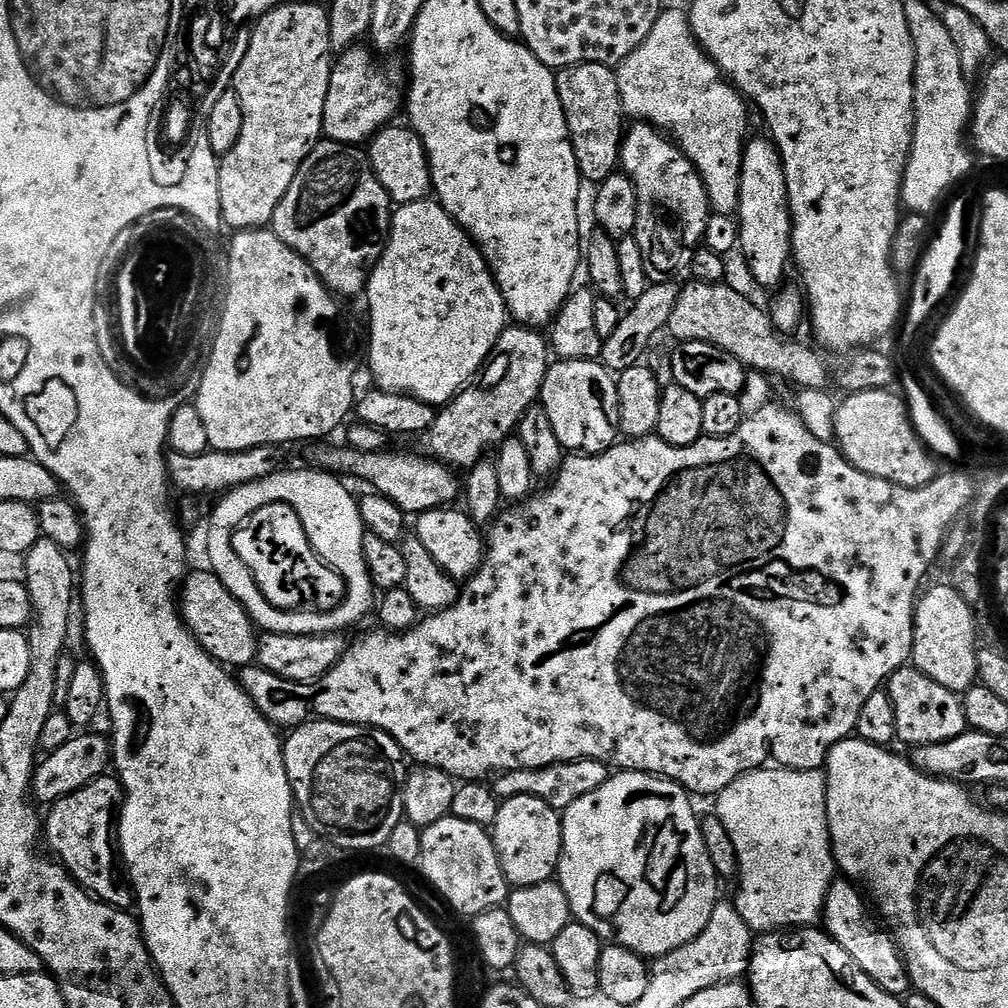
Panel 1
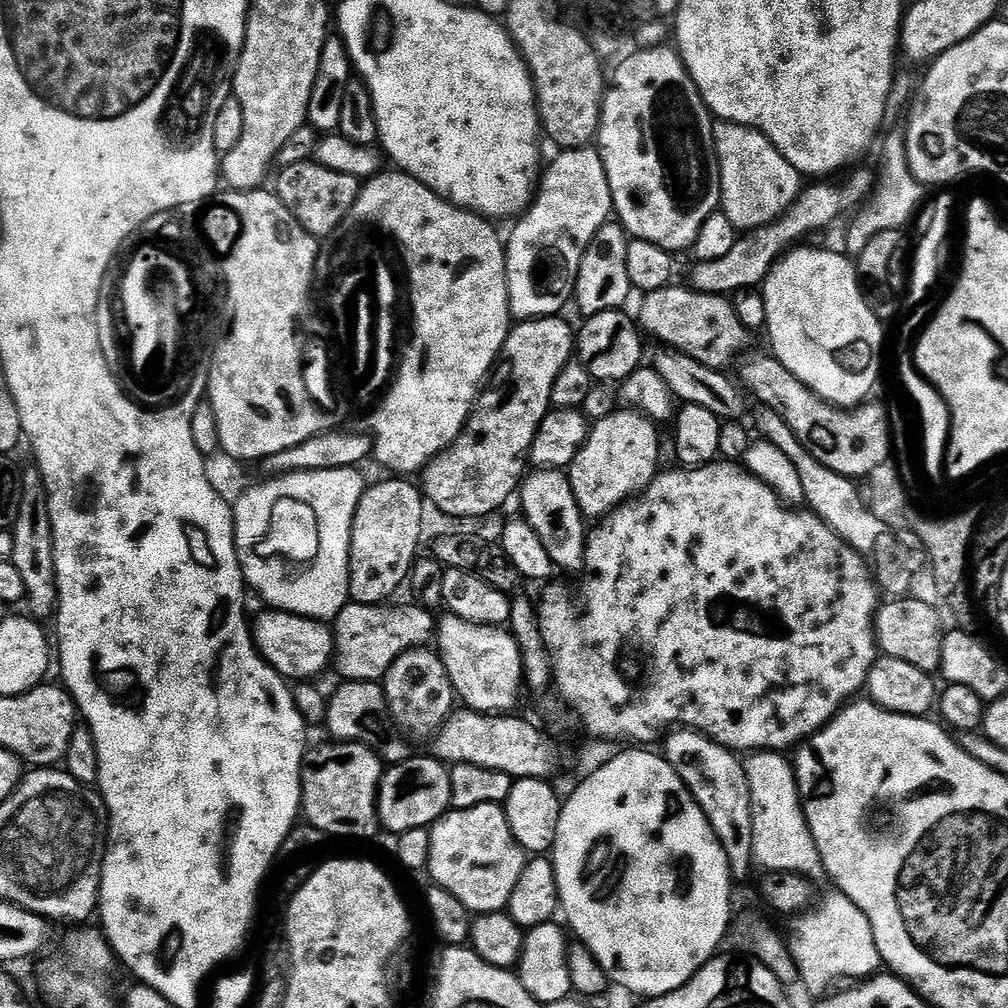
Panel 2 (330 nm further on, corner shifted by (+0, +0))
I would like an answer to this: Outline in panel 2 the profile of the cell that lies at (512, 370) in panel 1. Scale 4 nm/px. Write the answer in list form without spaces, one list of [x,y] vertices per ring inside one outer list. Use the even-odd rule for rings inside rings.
[[[543,316],[517,323],[508,333],[503,355],[506,360],[508,356],[508,373],[493,388],[485,387],[481,391],[456,441],[422,469],[422,492],[427,503],[448,516],[488,516],[498,511],[511,496],[513,499],[514,493],[521,487],[526,472],[524,460],[526,464],[538,426],[553,407],[554,382],[569,360],[573,359],[574,328],[560,316]]]

